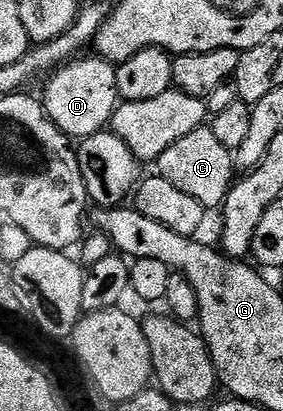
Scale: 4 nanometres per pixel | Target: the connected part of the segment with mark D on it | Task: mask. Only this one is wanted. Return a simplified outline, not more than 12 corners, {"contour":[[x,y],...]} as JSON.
{"contour":[[74,58],[48,76],[43,102],[70,140],[106,130],[117,67]]}

